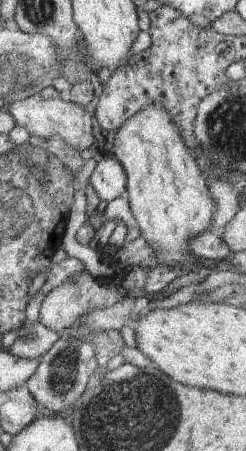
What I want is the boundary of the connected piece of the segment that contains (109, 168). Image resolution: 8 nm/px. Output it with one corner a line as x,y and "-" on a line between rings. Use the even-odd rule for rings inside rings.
105,154
92,173
91,184
101,199
109,201
122,196
128,184
125,166
116,156

